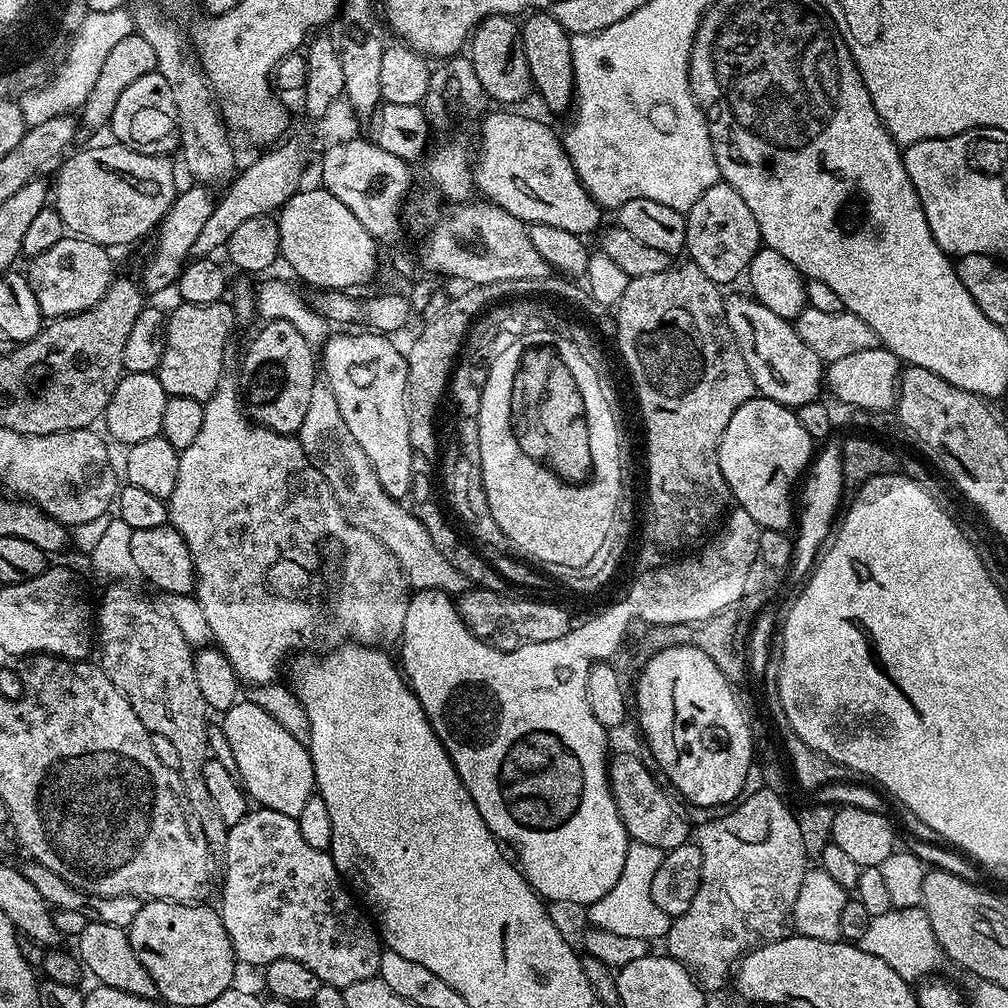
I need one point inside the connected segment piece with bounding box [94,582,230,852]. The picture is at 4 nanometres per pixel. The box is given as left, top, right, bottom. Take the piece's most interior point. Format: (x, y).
(141, 651)

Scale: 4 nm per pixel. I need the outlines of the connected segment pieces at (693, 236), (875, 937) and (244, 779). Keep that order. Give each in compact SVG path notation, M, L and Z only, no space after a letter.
M726 183L715 184L694 202L685 217L686 242L684 252L687 259L706 274L716 284L727 286L743 277L748 271L754 254L762 246L758 222L754 222L754 214L750 214L750 206L742 199L742 194L734 190L734 186Z
M920 906L893 907L886 914L874 916L870 929L866 930L865 937L858 940L856 944L866 953L881 958L901 978L909 982L916 982L935 975L934 972L946 960L939 942L934 938L934 930L930 926L929 916Z
M237 702L232 709L223 713L222 727L234 752L235 761L238 762L238 771L241 775L240 784L245 793L259 807L278 810L278 814L287 816L300 816L302 806L306 806L306 802L313 796L316 787L312 754L309 752L307 744L298 742L298 738L294 738L294 734L290 734L290 730L286 730L286 726L282 726L282 722L274 722L274 718L270 718L270 714L266 714L266 710L262 710L251 702Z

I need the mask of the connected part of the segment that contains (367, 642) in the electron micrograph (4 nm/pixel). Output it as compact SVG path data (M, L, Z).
M221 380L216 393L209 400L203 401L202 430L194 438L194 443L180 452L178 482L174 482L174 494L166 501L171 527L178 530L190 552L192 569L196 571L194 595L198 606L202 608L203 617L206 618L206 626L210 626L210 637L215 647L226 654L230 666L234 666L236 675L245 685L255 686L271 684L279 677L276 675L280 672L280 663L289 659L288 652L300 654L305 650L331 650L352 641L360 646L376 646L384 642L380 640L399 641L404 632L410 599L410 585L404 577L402 566L394 558L394 554L390 554L390 550L386 550L386 546L378 542L378 538L366 534L366 530L358 530L358 526L347 520L334 498L334 490L330 490L326 478L322 478L310 458L306 458L295 435L284 436L280 432L263 428L250 419L237 385L232 385L230 380Z

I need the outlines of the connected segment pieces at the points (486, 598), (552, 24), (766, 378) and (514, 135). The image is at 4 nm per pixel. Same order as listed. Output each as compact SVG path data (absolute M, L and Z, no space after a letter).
M470 588L457 599L460 616L477 639L502 649L503 652L517 649L521 644L550 642L566 638L571 633L572 620L566 609L544 600L528 600L510 597L509 594L488 591L485 588Z
M533 11L523 17L524 25L518 28L520 45L530 66L532 86L535 95L544 99L544 104L552 112L564 112L573 107L576 95L574 78L574 58L572 57L572 36L550 13Z
M748 294L729 295L724 301L724 317L734 334L734 342L738 342L742 358L746 358L746 370L750 370L750 378L759 395L793 410L821 399L820 388L822 392L826 380L825 369L820 356L814 354L814 350L810 350L802 338L798 338L793 321L778 318L778 314L766 310L766 306Z
M489 111L478 128L480 160L478 156L474 164L474 184L479 195L481 192L481 197L528 226L558 226L558 230L570 230L570 234L581 238L595 233L601 227L602 209L582 186L564 153L561 137L556 137L542 121L519 116L519 111L496 111L500 112Z

